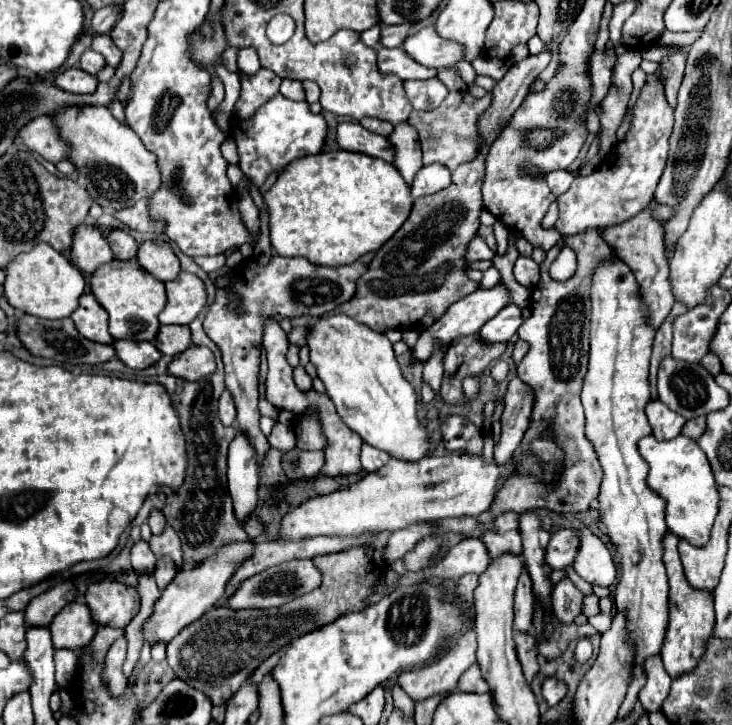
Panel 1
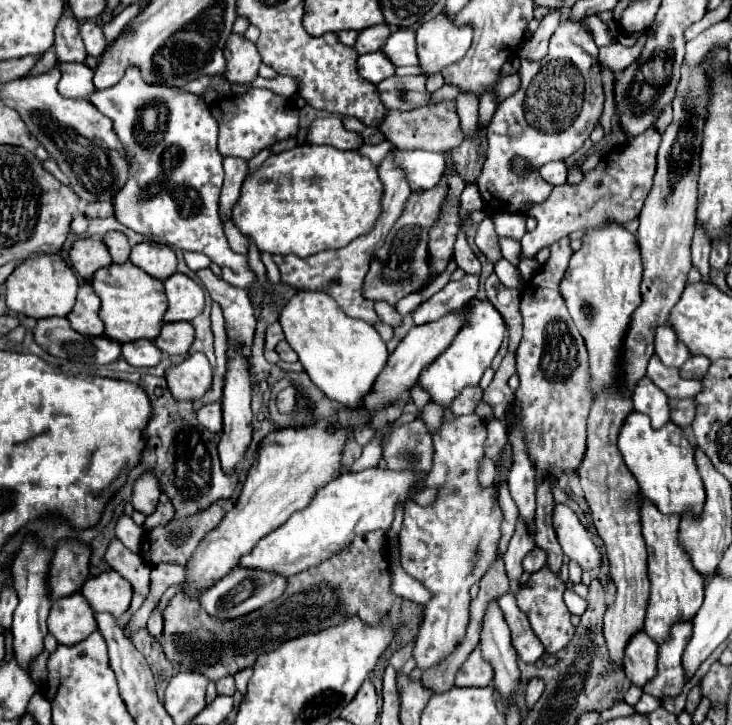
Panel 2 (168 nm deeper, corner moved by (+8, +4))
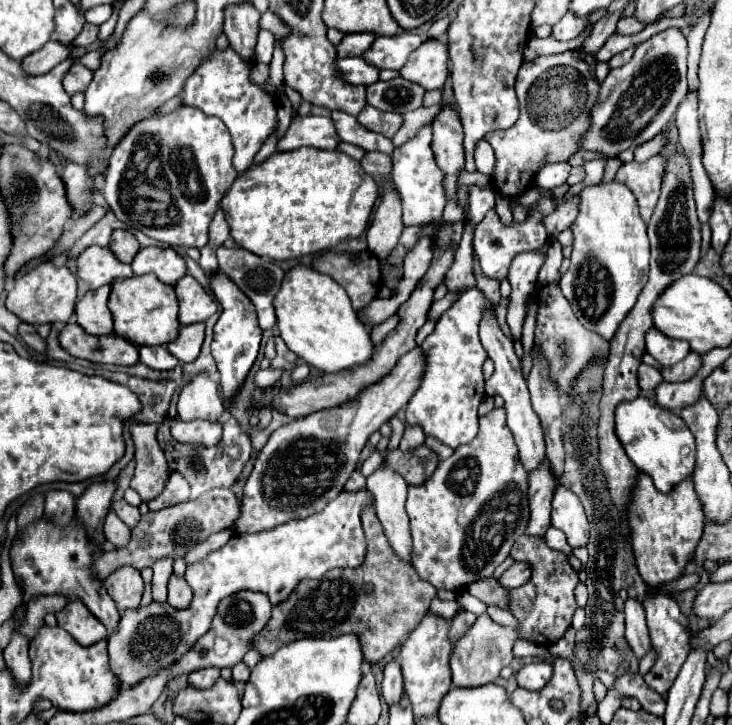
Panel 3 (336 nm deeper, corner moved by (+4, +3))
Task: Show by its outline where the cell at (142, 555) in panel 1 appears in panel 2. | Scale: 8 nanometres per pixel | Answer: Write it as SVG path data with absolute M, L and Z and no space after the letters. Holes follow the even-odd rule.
M122 514L116 522L116 536L124 542L126 548L130 548L132 552L138 552L140 550L140 540L142 540L142 534L144 534L144 528L142 526L136 526L134 520L126 514Z

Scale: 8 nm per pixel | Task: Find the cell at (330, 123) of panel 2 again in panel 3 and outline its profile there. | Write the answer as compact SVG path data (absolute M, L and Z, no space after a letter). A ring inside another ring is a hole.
M298 117L290 123L288 133L278 141L278 151L292 151L298 147L336 149L340 137L330 117Z

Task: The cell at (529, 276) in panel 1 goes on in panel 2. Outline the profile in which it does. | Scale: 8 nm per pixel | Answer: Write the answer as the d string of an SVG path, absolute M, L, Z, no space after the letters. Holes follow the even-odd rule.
M500 238L500 248L502 248L502 256L512 262L514 266L518 266L518 254L520 254L520 244L514 238Z

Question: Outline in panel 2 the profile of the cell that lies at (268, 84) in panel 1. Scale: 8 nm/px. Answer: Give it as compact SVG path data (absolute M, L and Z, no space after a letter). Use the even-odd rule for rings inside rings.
M242 34L228 36L228 44L224 46L226 56L226 80L232 84L248 84L256 78L258 66L260 66L260 54L256 50L256 44L250 42Z

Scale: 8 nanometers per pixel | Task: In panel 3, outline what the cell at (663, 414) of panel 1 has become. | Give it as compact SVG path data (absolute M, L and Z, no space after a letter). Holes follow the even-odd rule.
M640 365L638 369L638 385L640 385L640 391L642 391L642 397L646 397L652 405L656 405L654 401L654 393L656 393L656 387L662 383L662 375L660 371L648 367L648 365Z

